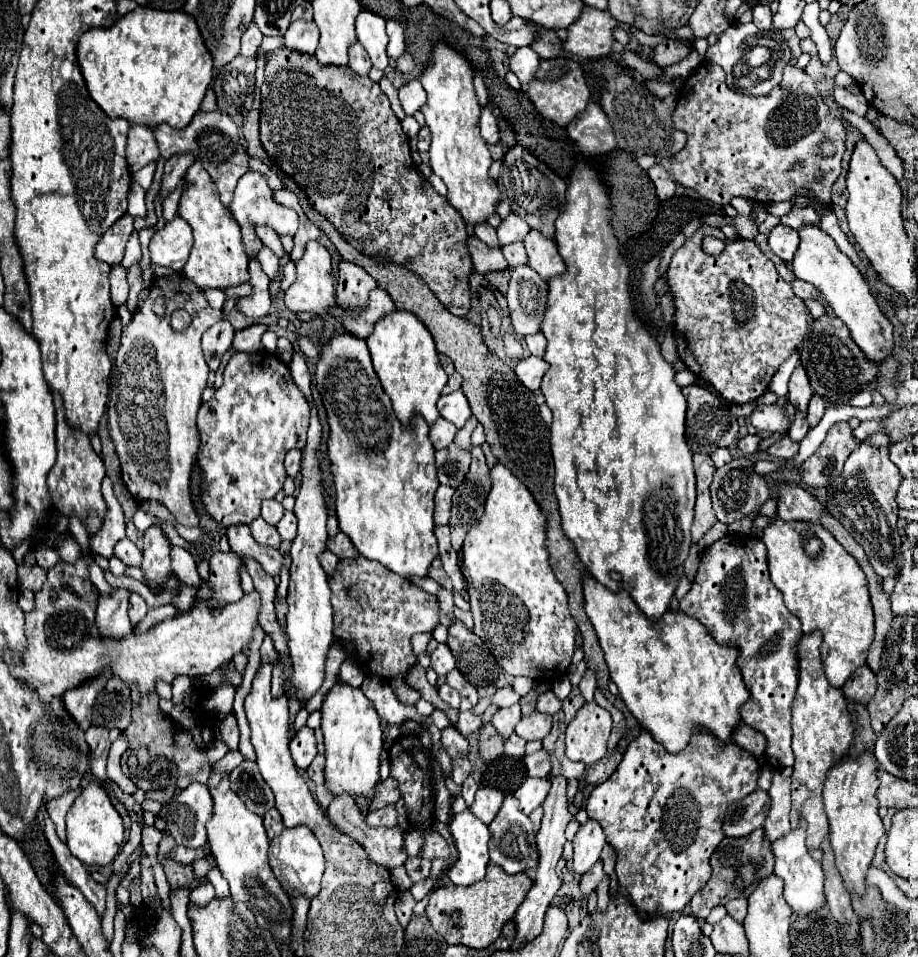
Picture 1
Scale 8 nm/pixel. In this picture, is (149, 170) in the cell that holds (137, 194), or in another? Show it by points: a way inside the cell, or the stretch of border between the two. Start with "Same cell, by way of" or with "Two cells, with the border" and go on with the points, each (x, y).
Two cells, with the border (133, 179), (137, 183), (139, 183), (139, 185), (141, 185), (141, 187), (143, 187), (143, 189), (145, 189), (146, 192)

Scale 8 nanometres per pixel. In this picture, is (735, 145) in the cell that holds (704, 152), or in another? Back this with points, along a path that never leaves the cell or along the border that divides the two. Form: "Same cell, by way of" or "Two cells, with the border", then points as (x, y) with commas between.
Same cell, by way of (707, 153)

